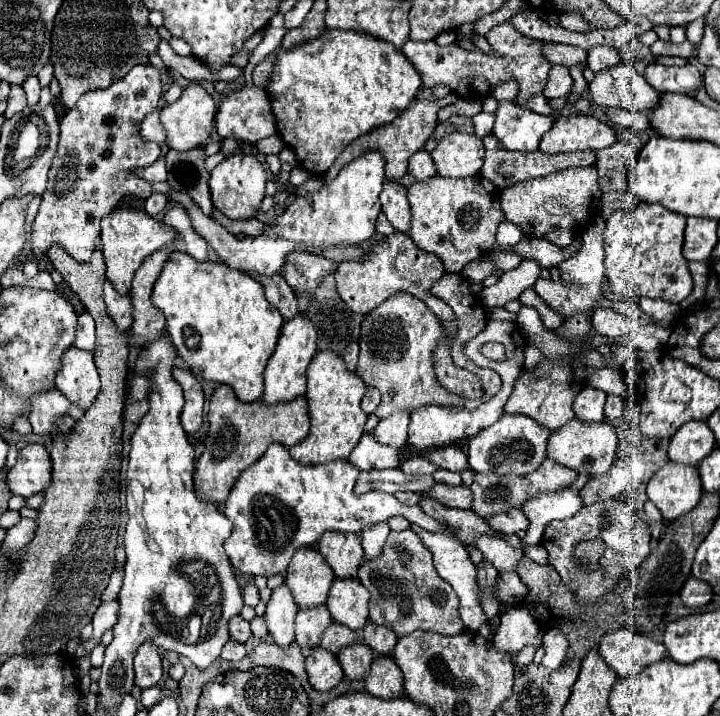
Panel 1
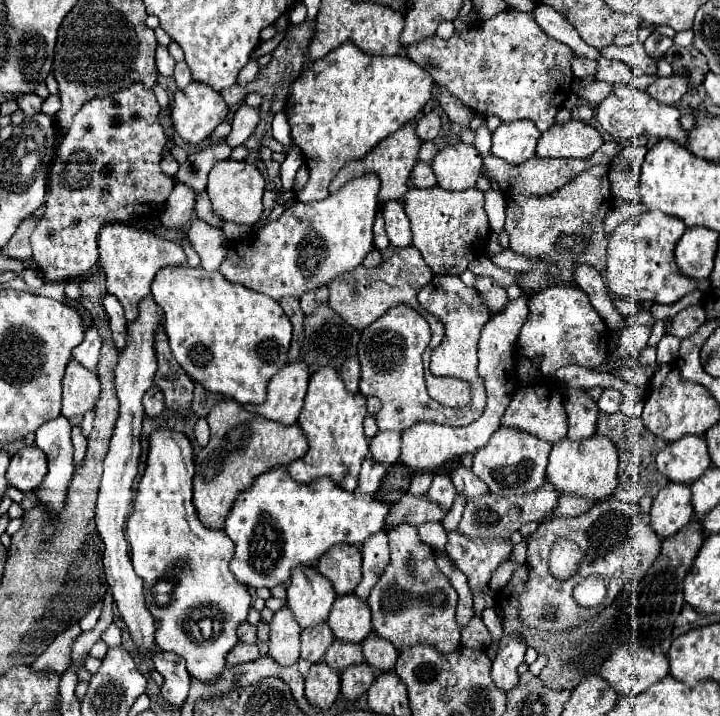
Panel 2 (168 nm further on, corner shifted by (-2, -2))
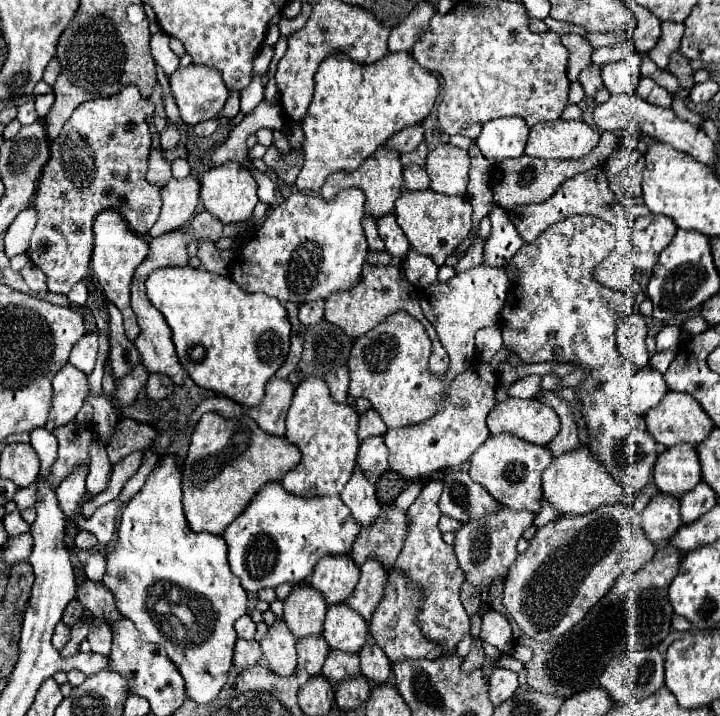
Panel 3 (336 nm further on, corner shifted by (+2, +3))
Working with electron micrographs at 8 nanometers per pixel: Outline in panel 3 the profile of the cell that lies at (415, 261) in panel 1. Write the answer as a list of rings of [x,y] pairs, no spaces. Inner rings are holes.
[[[403,262],[397,264],[389,264],[389,266],[373,266],[373,264],[363,264],[363,272],[357,280],[357,284],[349,290],[341,290],[341,292],[333,292],[327,300],[325,300],[325,318],[343,328],[351,338],[359,338],[365,332],[369,332],[371,328],[375,328],[381,320],[385,320],[389,314],[397,312],[397,310],[407,310],[411,316],[415,316],[427,330],[431,342],[433,342],[433,350],[431,350],[431,358],[429,358],[429,370],[433,376],[443,378],[447,368],[449,368],[449,360],[447,354],[435,334],[433,324],[423,316],[421,306],[419,306],[419,296],[415,286],[407,280],[405,276],[405,268]]]

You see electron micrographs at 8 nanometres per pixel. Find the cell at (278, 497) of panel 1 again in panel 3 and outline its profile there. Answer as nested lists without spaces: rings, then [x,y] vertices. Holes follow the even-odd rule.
[[[267,482],[247,504],[245,512],[233,520],[233,524],[223,532],[229,552],[231,572],[241,580],[245,590],[257,592],[261,588],[275,588],[279,584],[299,584],[303,582],[325,554],[349,554],[355,536],[359,534],[361,524],[353,518],[351,510],[343,504],[339,494],[333,496],[311,496],[301,498],[289,494],[279,482]]]

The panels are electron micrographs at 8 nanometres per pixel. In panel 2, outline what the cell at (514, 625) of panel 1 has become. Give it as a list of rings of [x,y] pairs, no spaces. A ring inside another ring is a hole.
[[[503,635],[501,643],[499,643],[497,657],[495,657],[493,667],[491,667],[491,677],[493,677],[495,685],[497,685],[497,689],[501,689],[505,693],[515,689],[515,685],[519,683],[517,667],[523,663],[525,649],[527,647],[519,637]]]

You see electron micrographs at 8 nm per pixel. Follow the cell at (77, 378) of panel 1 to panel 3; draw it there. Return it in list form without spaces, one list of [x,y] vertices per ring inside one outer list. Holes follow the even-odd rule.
[[[65,364],[53,380],[53,408],[45,428],[55,430],[69,424],[81,410],[89,392],[87,376],[71,364]]]

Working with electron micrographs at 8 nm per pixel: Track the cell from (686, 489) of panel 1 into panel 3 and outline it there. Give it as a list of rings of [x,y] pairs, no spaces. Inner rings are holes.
[[[659,492],[649,500],[645,510],[641,512],[641,526],[651,542],[661,542],[669,540],[677,528],[683,524],[681,514],[679,514],[679,500],[675,496],[667,496]]]

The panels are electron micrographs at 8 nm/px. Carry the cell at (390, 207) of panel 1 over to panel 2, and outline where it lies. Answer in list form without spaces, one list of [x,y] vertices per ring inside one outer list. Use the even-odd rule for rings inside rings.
[[[389,201],[383,205],[383,217],[385,217],[385,231],[393,247],[405,249],[411,245],[411,229],[409,219],[405,215],[401,201]]]

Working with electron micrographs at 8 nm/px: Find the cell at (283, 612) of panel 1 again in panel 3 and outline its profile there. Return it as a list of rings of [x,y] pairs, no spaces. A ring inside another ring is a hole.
[[[277,618],[269,626],[265,638],[261,640],[267,666],[281,676],[295,674],[295,668],[297,668],[295,644],[297,644],[297,638],[293,636],[293,632],[287,628],[287,624],[281,618]]]

